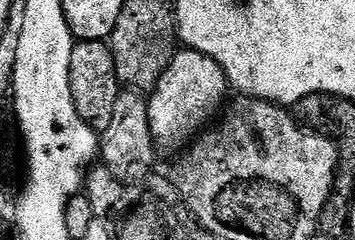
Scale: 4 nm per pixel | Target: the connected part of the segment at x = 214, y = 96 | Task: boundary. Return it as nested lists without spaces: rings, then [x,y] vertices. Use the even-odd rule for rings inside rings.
[[[177,49],[148,98],[150,132],[157,151],[183,151],[221,113],[227,94],[230,94],[228,77],[215,58],[197,50]]]

